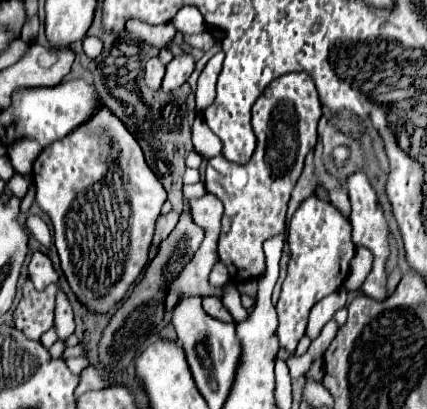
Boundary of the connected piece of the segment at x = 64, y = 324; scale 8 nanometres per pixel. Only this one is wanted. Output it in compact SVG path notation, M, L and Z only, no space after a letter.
M62 290L58 292L58 298L55 301L54 328L56 328L58 336L60 336L60 340L66 340L74 332L73 309Z

